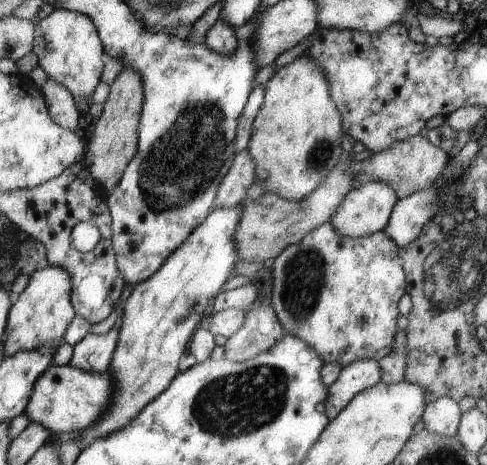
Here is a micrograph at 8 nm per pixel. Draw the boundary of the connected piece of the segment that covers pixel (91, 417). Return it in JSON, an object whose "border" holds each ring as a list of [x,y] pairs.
{"border":[[[51,365],[34,386],[24,415],[28,416],[30,423],[39,423],[52,433],[80,432],[92,427],[100,420],[100,415],[106,413],[116,388],[109,369],[106,373],[92,373],[74,369],[70,365]]]}

